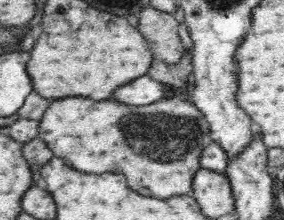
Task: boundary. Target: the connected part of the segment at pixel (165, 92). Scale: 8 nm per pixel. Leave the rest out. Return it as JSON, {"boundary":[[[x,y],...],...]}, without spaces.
{"boundary":[[[148,75],[137,78],[133,83],[127,83],[115,91],[115,99],[121,103],[131,103],[135,106],[150,106],[160,99],[169,98],[170,87],[151,79]]]}

